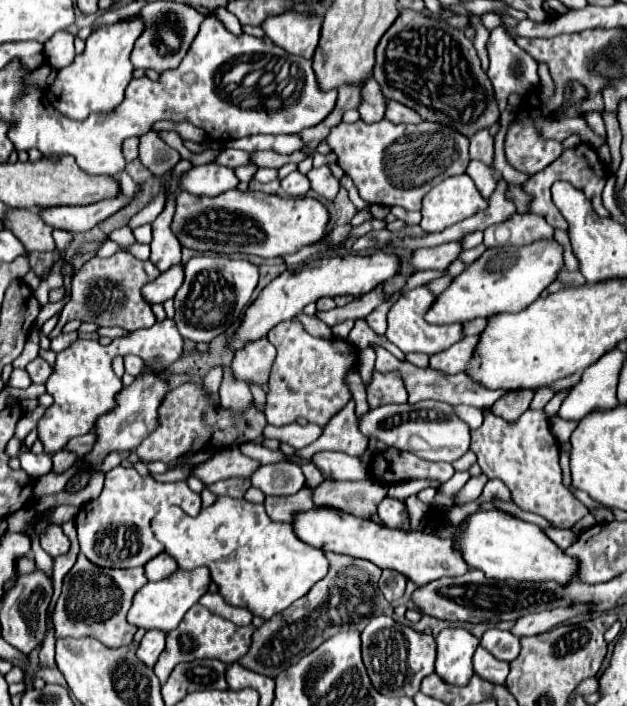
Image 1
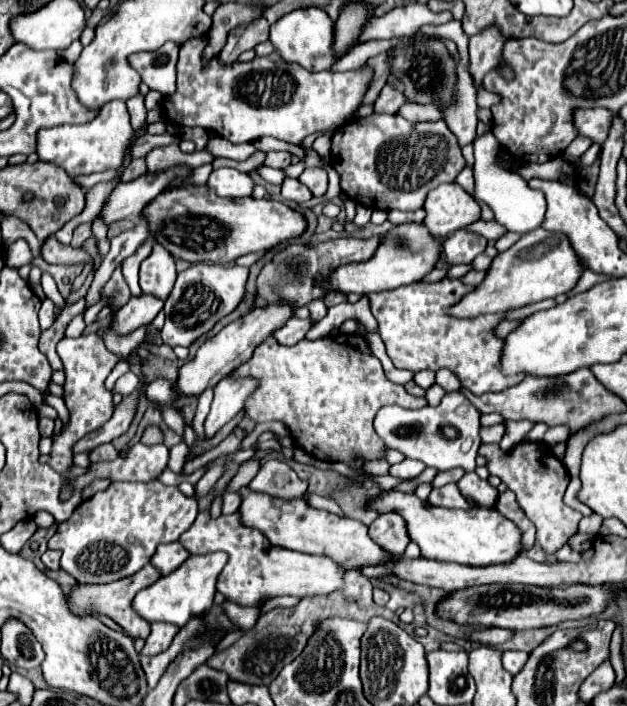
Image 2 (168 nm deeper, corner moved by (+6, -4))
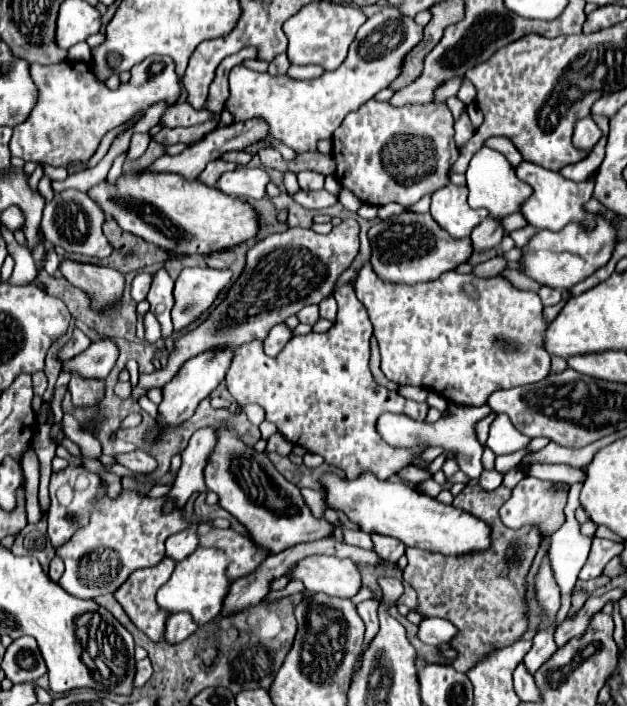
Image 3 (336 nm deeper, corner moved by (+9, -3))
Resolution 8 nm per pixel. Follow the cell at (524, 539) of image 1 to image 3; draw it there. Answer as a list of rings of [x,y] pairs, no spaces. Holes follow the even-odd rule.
[[[326,474],[326,476],[322,476],[322,484],[328,492],[328,504],[336,510],[342,510],[364,532],[374,530],[378,534],[386,534],[386,536],[392,536],[396,540],[402,540],[406,546],[422,548],[422,550],[428,550],[428,552],[440,552],[440,554],[446,554],[446,556],[484,552],[492,544],[492,538],[490,538],[492,528],[488,526],[488,522],[476,518],[474,514],[464,514],[464,510],[460,510],[460,508],[440,504],[438,500],[434,500],[434,498],[422,494],[422,492],[416,492],[416,488],[412,488],[404,482],[378,480],[372,474],[362,474],[356,480],[346,480],[346,478],[338,478],[334,474]]]

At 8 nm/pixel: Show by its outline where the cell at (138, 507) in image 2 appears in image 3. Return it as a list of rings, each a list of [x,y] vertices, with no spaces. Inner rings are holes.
[[[124,488],[116,498],[104,494],[104,498],[92,500],[88,526],[76,530],[76,536],[56,548],[56,556],[60,556],[66,566],[58,584],[68,594],[90,600],[118,590],[118,586],[122,586],[136,568],[156,566],[164,558],[166,538],[192,524],[184,518],[184,510],[164,514],[164,502],[168,502],[168,496],[152,498],[148,494],[140,494],[138,490]]]

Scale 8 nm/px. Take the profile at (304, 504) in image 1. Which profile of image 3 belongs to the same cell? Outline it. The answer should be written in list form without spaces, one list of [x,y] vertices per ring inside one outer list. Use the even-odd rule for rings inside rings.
[[[343,523],[340,524],[344,533],[344,541],[347,544],[358,546],[367,550],[373,550],[373,544],[369,534],[362,530],[348,529]]]

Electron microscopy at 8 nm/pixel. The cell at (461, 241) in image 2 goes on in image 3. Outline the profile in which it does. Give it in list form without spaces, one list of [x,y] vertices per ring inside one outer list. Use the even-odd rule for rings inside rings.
[[[484,218],[470,234],[472,240],[472,250],[474,252],[484,252],[488,248],[496,248],[504,236],[504,230],[500,228],[498,218]]]

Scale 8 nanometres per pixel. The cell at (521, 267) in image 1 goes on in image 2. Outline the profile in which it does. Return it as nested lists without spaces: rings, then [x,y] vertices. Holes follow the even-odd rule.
[[[529,231],[521,235],[521,239],[507,251],[499,253],[481,285],[471,295],[465,295],[453,309],[451,315],[455,317],[475,317],[483,313],[501,313],[519,309],[523,305],[543,301],[547,297],[557,297],[561,293],[571,291],[585,267],[581,265],[581,259],[573,251],[567,235],[563,233],[551,233],[551,231]]]

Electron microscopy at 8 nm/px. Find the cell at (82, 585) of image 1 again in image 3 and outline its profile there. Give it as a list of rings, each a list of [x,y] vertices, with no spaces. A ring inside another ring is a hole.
[[[162,558],[156,566],[150,566],[150,568],[144,568],[144,570],[134,570],[132,578],[128,578],[128,582],[124,582],[124,586],[120,586],[120,590],[116,590],[116,594],[114,594],[114,598],[124,608],[124,612],[134,622],[134,626],[138,630],[142,630],[148,638],[152,638],[152,642],[158,642],[162,638],[164,622],[166,622],[166,616],[168,616],[168,612],[160,612],[160,608],[154,602],[154,596],[156,596],[158,588],[170,578],[174,566],[176,566],[174,560]]]

